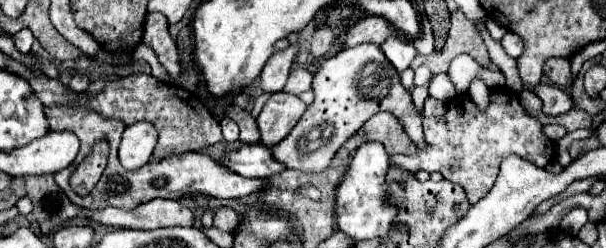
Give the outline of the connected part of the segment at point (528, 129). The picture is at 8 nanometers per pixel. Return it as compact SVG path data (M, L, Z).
M507 87L493 89L491 105L485 113L473 105L469 95L459 95L449 101L445 119L423 119L425 141L429 143L429 149L419 149L415 157L393 155L391 165L399 165L411 173L441 171L445 179L457 181L467 191L469 201L475 203L491 191L501 161L507 155L519 155L537 167L545 167L555 158L555 143L543 135L541 127L543 125L535 117L527 115L519 103L519 97Z

